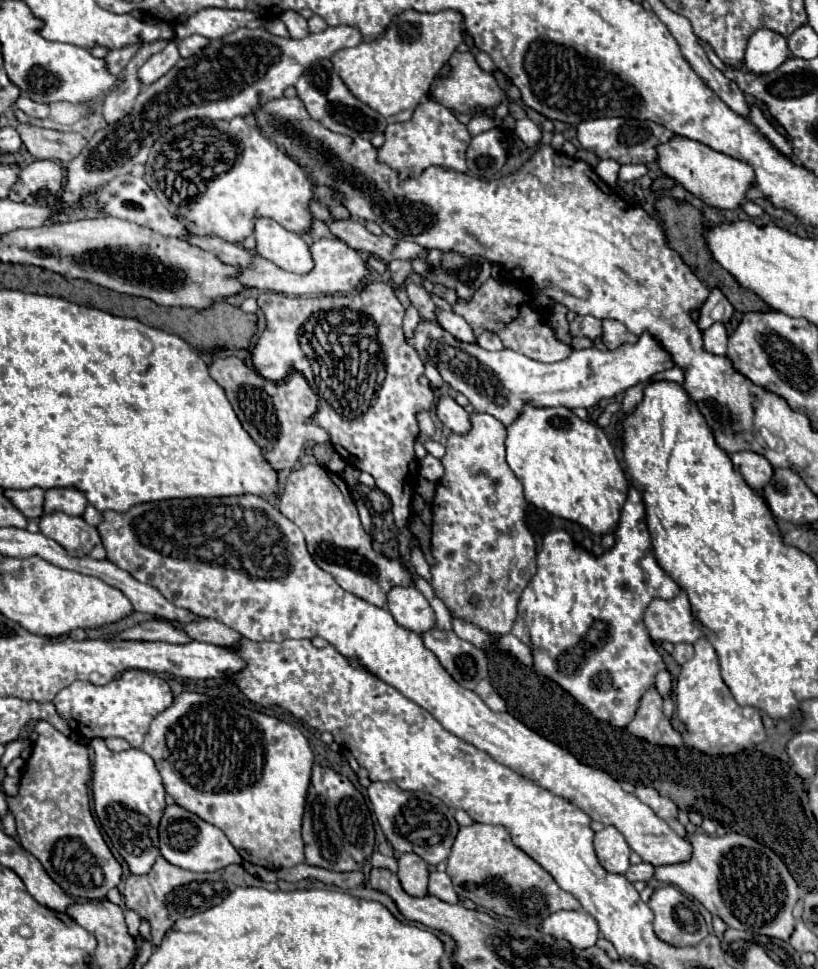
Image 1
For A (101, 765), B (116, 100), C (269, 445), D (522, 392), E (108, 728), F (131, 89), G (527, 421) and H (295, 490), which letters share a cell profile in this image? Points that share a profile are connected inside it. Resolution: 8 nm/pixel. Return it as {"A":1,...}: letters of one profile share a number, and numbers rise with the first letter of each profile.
{"A":1,"B":2,"C":3,"D":4,"E":5,"F":2,"G":6,"H":7}

